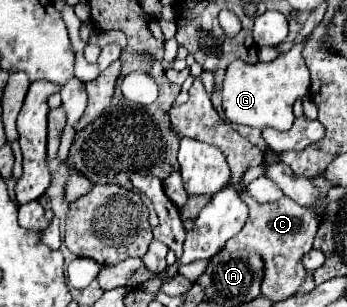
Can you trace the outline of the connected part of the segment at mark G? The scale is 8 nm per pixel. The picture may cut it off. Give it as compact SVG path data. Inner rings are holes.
M304 42L293 45L291 51L283 53L279 59L271 63L255 63L247 65L243 61L233 61L223 79L223 113L229 123L241 123L257 129L273 127L279 131L291 129L295 115L293 103L297 97L305 97L309 93L309 73L303 61Z

